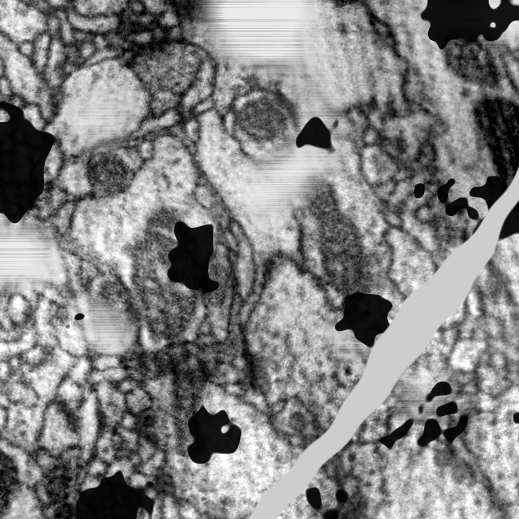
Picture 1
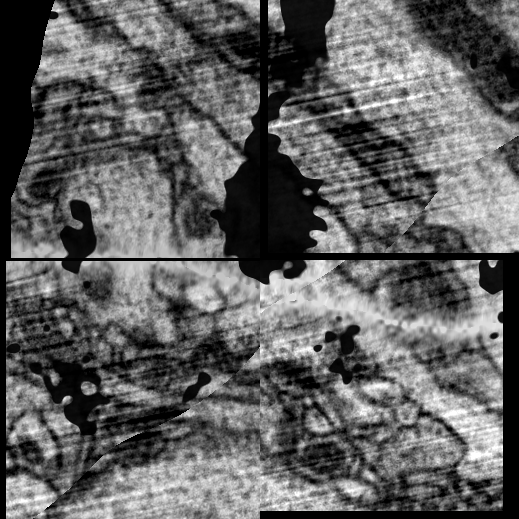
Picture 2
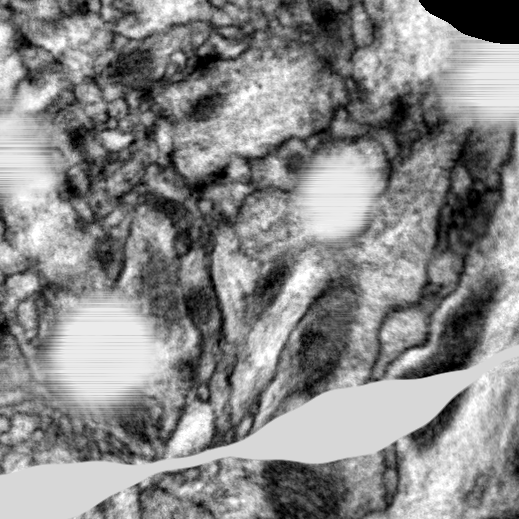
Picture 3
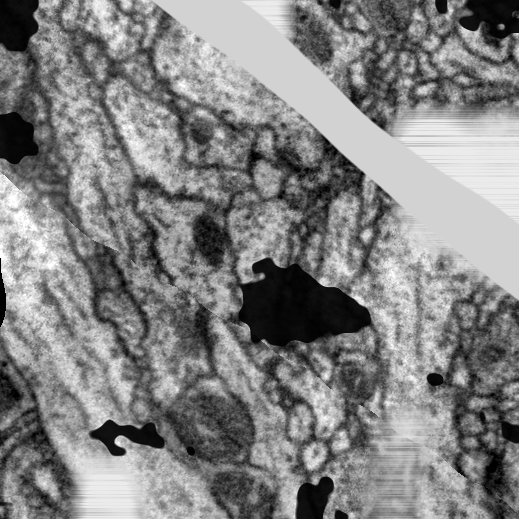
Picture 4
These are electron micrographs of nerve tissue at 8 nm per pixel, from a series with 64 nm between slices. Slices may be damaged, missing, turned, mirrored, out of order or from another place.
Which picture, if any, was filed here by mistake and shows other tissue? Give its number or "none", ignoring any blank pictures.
none

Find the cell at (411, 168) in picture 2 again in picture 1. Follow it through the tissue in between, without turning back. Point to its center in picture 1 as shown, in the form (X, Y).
(413, 271)

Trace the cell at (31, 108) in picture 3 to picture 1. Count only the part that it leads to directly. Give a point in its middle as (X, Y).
(24, 465)

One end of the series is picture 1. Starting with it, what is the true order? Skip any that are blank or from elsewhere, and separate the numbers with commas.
1, 3, 4, 2

